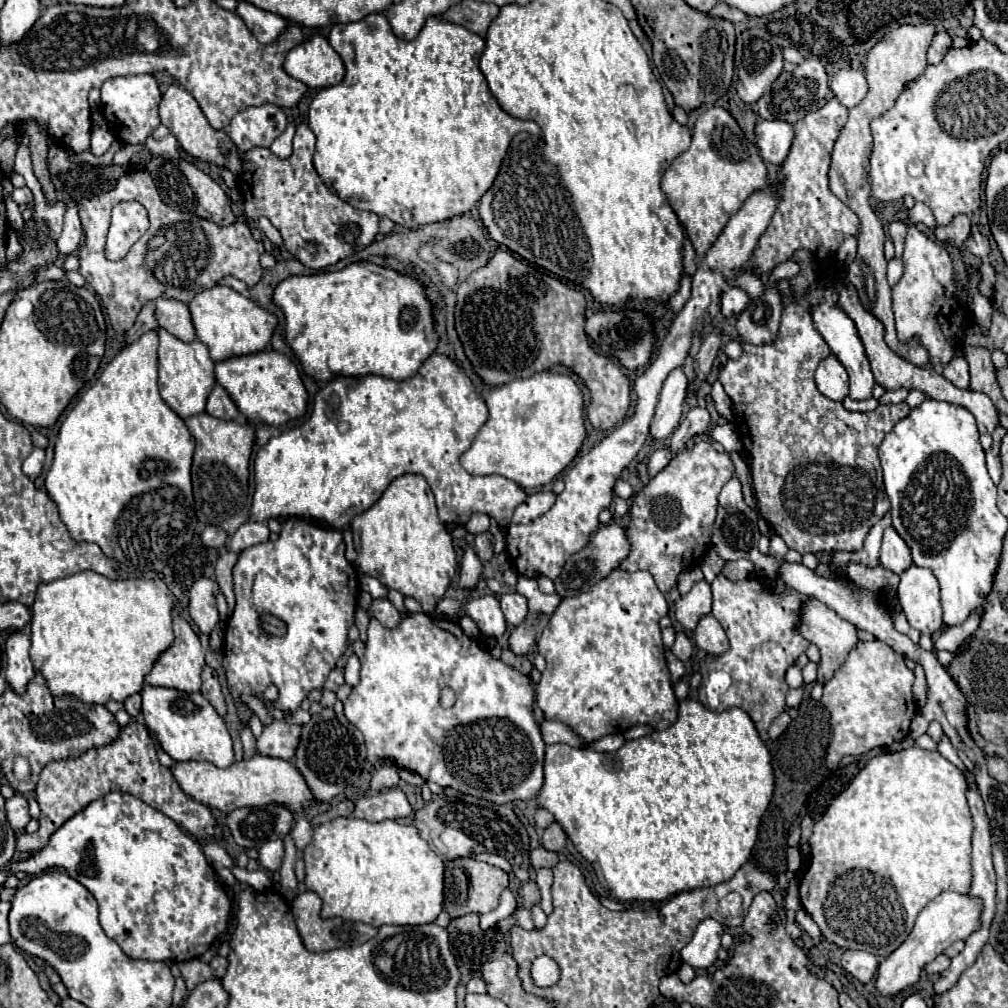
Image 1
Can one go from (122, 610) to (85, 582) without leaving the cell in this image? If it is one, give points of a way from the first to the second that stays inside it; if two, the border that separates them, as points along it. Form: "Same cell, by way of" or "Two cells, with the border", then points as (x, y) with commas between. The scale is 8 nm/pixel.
Same cell, by way of (88, 597)

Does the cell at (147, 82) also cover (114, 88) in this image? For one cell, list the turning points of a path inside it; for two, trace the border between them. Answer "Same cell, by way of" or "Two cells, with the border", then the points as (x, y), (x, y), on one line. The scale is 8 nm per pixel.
Same cell, by way of (127, 88)

